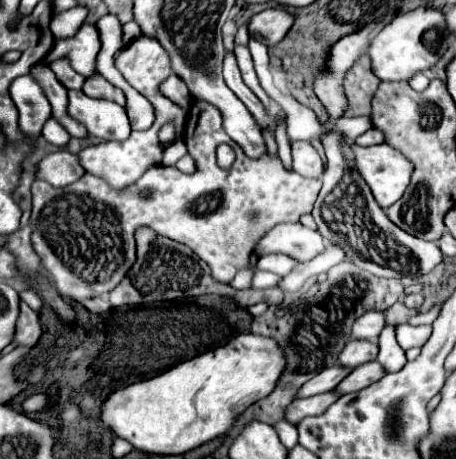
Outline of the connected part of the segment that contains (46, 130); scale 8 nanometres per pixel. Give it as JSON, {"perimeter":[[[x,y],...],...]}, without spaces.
{"perimeter":[[[51,117],[51,121],[47,121],[45,123],[45,127],[43,127],[43,137],[49,141],[49,143],[53,143],[53,145],[57,145],[57,147],[65,147],[67,143],[69,143],[69,133]]]}

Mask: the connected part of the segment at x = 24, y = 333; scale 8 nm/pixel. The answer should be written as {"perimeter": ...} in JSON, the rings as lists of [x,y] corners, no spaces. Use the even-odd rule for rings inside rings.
{"perimeter":[[[21,301],[21,315],[17,319],[17,333],[15,333],[15,343],[17,345],[37,345],[41,337],[41,325],[39,325],[39,315],[25,303]]]}

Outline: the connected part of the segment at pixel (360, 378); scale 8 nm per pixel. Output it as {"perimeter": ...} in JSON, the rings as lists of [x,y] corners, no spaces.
{"perimeter":[[[371,361],[371,363],[365,363],[365,365],[359,365],[355,371],[351,371],[351,375],[347,379],[343,379],[335,391],[341,391],[341,393],[353,393],[353,391],[359,391],[359,389],[365,389],[367,385],[373,385],[375,381],[379,381],[379,377],[385,375],[385,369],[381,367],[379,361]]]}

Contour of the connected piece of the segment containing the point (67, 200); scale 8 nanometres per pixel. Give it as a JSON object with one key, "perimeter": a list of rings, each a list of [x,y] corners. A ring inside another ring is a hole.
{"perimeter":[[[195,99],[191,103],[191,113],[185,131],[185,143],[189,147],[189,155],[197,161],[197,173],[185,175],[175,167],[151,167],[147,169],[133,187],[123,191],[115,191],[111,187],[103,187],[103,179],[95,175],[83,175],[79,181],[63,187],[53,189],[47,181],[37,179],[33,183],[33,213],[31,213],[31,227],[33,227],[33,249],[39,253],[45,269],[53,275],[57,283],[57,291],[63,297],[71,297],[73,301],[83,303],[89,297],[97,297],[101,293],[109,293],[117,287],[117,283],[127,275],[131,265],[135,263],[135,231],[143,225],[151,229],[159,229],[161,235],[185,243],[191,247],[203,261],[209,263],[211,273],[217,281],[231,283],[239,269],[249,267],[249,257],[259,243],[259,239],[279,223],[295,223],[301,215],[311,213],[313,203],[319,195],[322,182],[319,179],[308,179],[296,172],[283,169],[281,161],[271,155],[263,155],[261,159],[249,159],[239,145],[235,145],[223,129],[223,119],[219,109],[207,101]],[[227,143],[235,151],[235,161],[229,169],[217,165],[215,149]],[[149,189],[151,199],[143,199],[141,193]]]}

